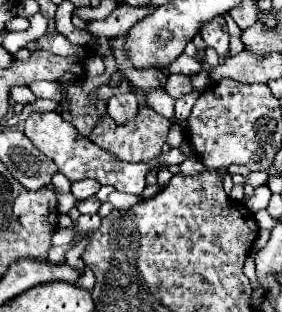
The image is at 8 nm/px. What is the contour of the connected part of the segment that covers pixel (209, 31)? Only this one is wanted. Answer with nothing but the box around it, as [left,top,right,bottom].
[200,17,228,55]

